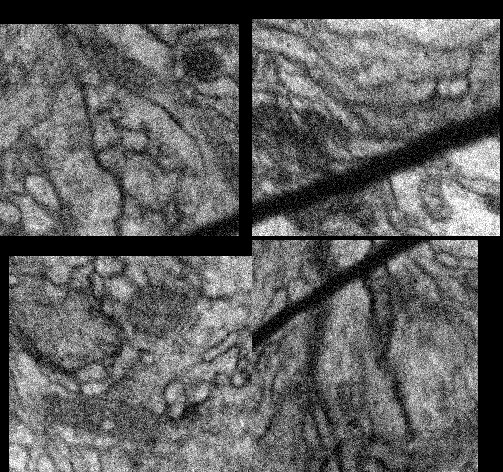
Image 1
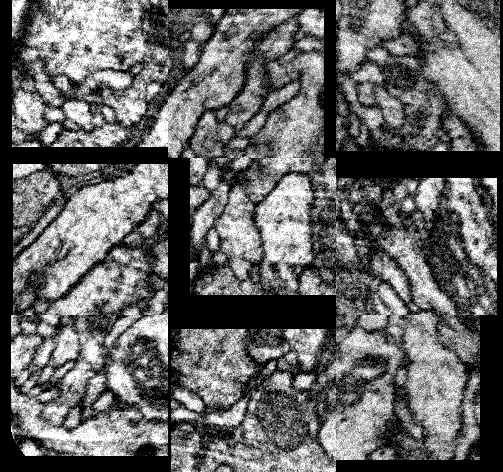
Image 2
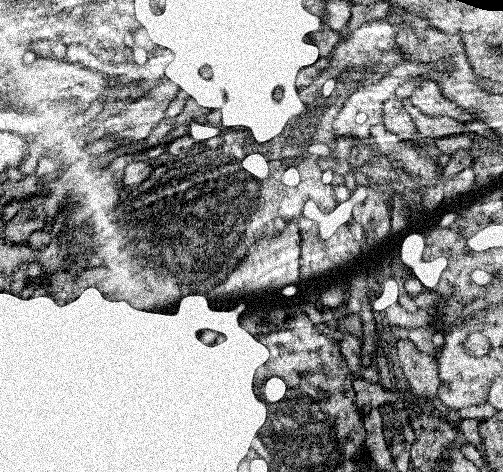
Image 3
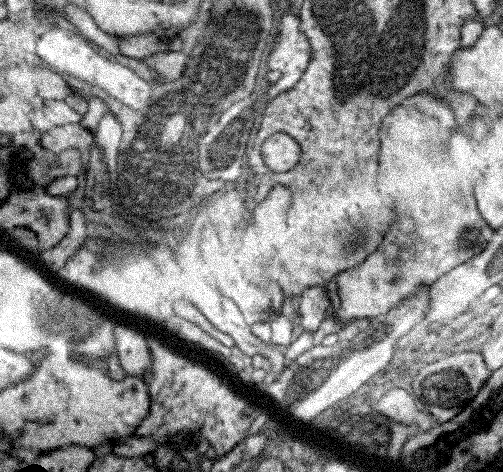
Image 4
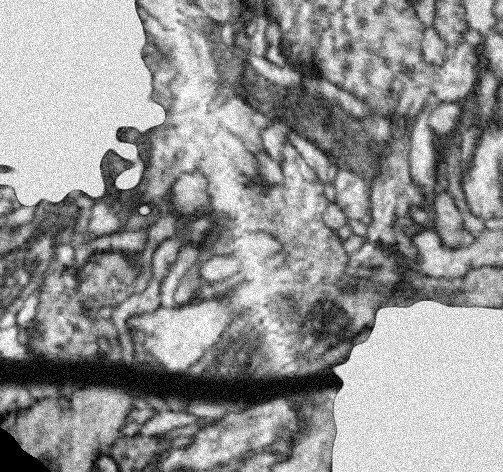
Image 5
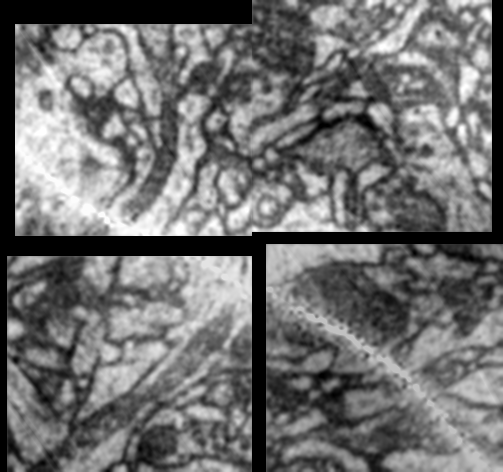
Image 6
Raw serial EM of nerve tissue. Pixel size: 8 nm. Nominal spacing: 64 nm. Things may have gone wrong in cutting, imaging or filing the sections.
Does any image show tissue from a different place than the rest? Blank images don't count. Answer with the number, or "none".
4

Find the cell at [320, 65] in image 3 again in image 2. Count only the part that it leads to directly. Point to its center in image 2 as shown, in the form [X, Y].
[390, 107]

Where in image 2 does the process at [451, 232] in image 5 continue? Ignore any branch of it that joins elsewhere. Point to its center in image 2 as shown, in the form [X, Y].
[280, 41]

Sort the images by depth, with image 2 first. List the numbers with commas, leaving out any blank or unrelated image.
2, 1, 6, 3, 5

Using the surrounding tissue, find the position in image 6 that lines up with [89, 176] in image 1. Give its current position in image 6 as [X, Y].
[72, 315]

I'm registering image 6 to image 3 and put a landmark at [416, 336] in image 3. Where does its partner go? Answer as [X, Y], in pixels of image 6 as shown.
[141, 106]

